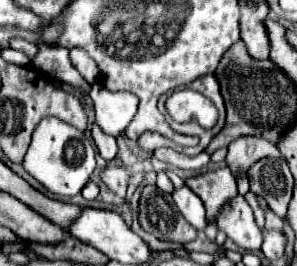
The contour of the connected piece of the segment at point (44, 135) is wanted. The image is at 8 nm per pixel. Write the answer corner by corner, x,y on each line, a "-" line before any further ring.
44,118
32,134
32,144
26,152
26,160
22,166
50,192
60,196
76,196
86,186
86,182
94,172
94,166
96,166
94,156
96,152
94,152
92,140
86,138
82,130
58,118

